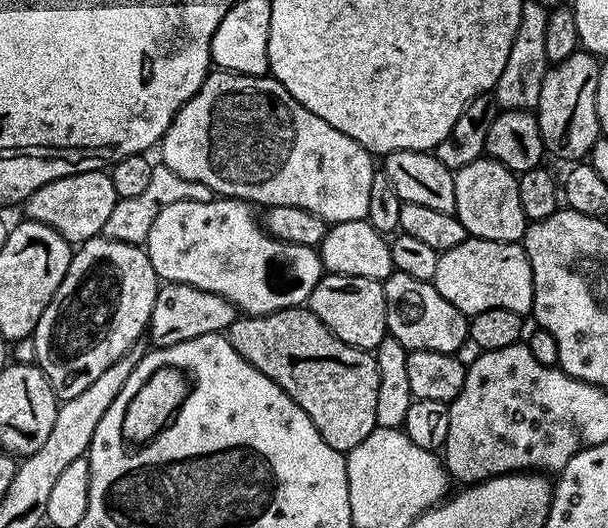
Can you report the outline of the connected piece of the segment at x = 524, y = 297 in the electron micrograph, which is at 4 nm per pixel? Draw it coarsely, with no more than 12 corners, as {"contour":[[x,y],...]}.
{"contour":[[467,237],[432,282],[468,317],[534,309],[518,243]]}

